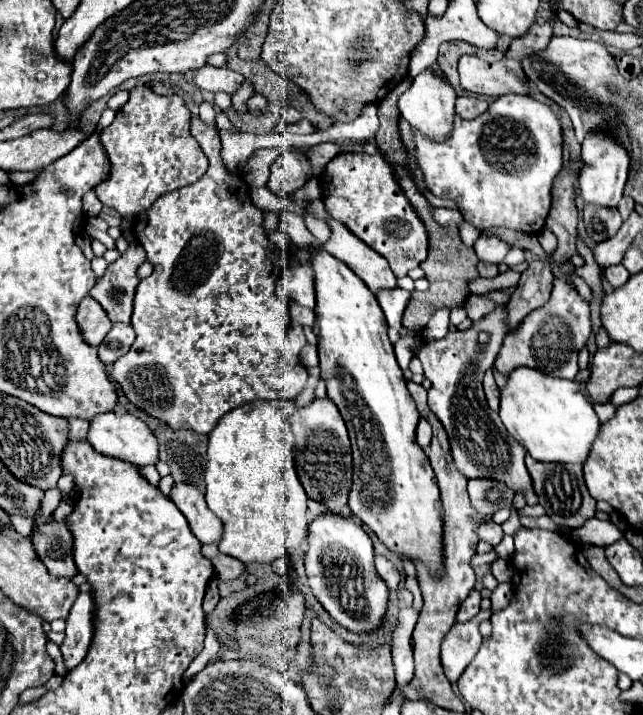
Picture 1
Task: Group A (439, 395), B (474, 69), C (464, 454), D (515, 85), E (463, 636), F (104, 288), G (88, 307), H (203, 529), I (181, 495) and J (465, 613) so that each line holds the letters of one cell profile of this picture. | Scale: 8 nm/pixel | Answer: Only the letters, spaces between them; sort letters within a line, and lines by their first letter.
A C
B D
E
F
G
H I
J

